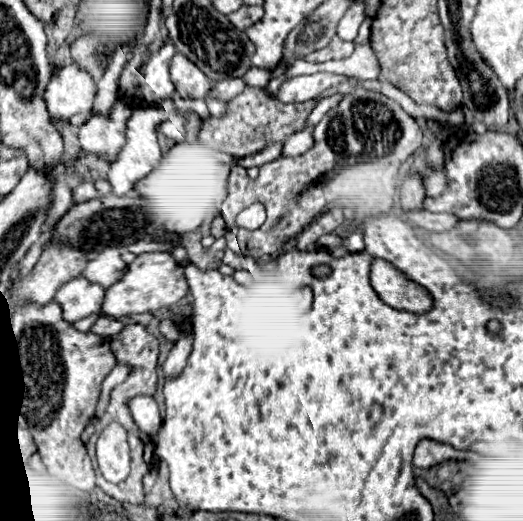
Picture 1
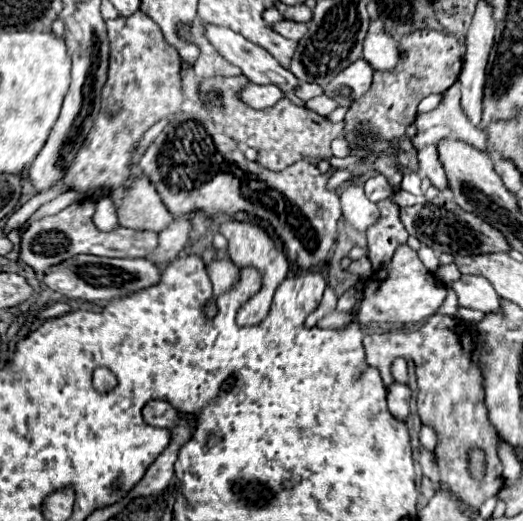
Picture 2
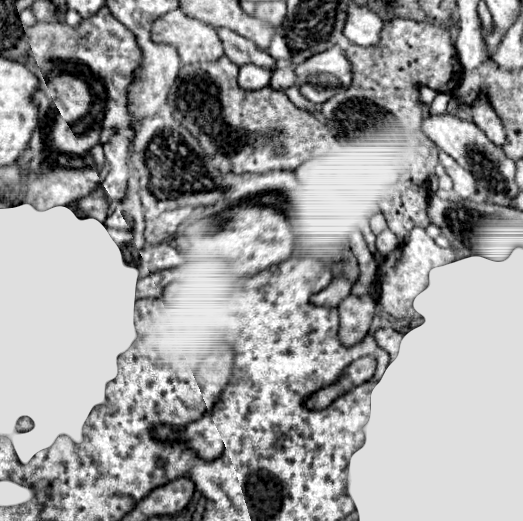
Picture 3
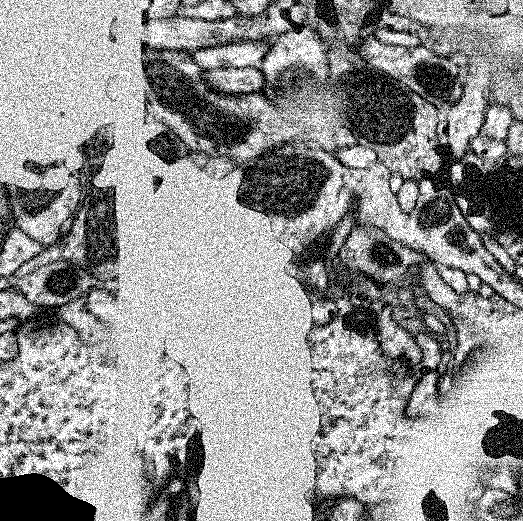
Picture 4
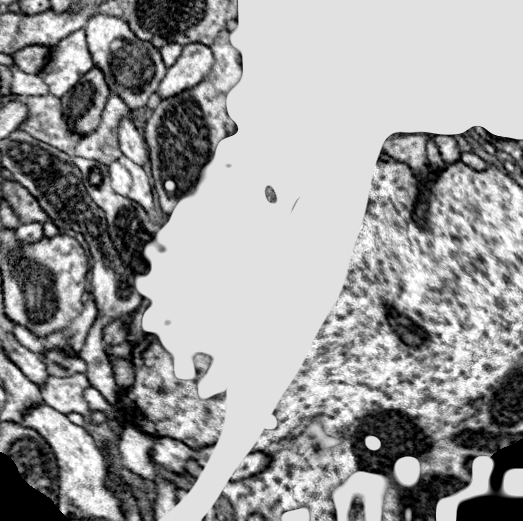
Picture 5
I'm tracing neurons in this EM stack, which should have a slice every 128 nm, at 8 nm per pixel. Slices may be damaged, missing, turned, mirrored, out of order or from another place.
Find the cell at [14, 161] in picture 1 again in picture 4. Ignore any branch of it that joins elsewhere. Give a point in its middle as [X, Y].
[519, 136]

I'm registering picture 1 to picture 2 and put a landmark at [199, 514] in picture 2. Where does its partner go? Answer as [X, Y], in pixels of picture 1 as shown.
[393, 495]

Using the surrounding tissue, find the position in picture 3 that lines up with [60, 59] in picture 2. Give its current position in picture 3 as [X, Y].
[37, 84]

